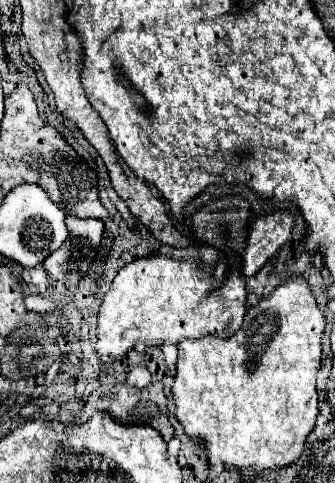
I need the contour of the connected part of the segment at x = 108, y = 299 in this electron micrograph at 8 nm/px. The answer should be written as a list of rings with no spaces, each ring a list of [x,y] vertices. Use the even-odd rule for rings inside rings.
[[[151,254],[125,264],[117,272],[99,310],[97,352],[101,362],[111,366],[139,344],[161,348],[165,342],[177,346],[185,338],[233,336],[243,324],[247,288],[241,272],[235,270],[221,288],[211,290],[215,286],[211,272],[217,264],[219,260],[201,268],[201,262],[169,260],[161,254]]]

